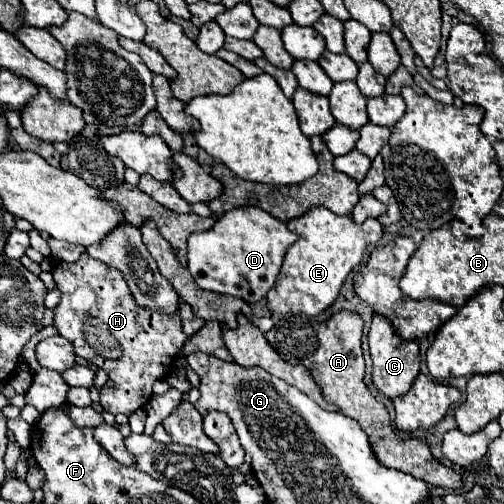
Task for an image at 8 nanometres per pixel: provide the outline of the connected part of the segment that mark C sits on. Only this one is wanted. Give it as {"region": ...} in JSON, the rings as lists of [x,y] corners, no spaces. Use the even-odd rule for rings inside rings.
{"region":[[[374,316],[370,334],[368,334],[368,344],[370,344],[370,356],[372,356],[372,384],[380,394],[386,398],[394,400],[398,396],[404,396],[416,376],[420,374],[420,354],[418,354],[418,342],[404,342],[394,334],[392,324],[384,316]]]}

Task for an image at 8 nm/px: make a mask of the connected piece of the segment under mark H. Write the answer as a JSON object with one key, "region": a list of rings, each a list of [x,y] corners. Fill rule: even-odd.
{"region":[[[86,252],[76,262],[54,264],[52,276],[54,276],[56,286],[62,292],[62,300],[54,310],[56,312],[54,326],[58,328],[60,336],[64,336],[72,342],[78,356],[82,356],[88,362],[96,364],[98,368],[106,370],[110,380],[116,382],[114,388],[100,390],[102,408],[112,414],[130,416],[138,408],[146,406],[152,396],[152,384],[170,372],[172,362],[178,356],[178,350],[186,340],[186,336],[182,332],[180,316],[176,312],[172,316],[160,316],[160,312],[148,312],[146,308],[140,308],[140,304],[136,304],[136,300],[132,300],[132,292],[128,290],[122,274],[118,270],[106,266],[104,262],[88,256]]]}

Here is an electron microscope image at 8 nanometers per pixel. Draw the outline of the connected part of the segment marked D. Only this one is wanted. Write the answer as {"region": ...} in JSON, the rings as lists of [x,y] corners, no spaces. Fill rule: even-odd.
{"region":[[[256,206],[234,208],[222,214],[214,228],[194,232],[188,238],[188,270],[200,288],[238,296],[246,302],[258,302],[274,286],[284,254],[294,240],[296,234],[268,212]]]}

